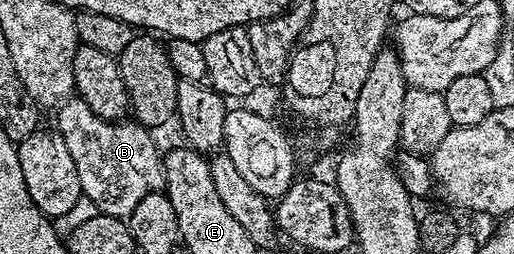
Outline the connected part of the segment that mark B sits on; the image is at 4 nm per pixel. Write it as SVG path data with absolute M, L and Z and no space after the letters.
M77 96L67 98L57 107L56 113L56 129L64 136L64 144L68 144L85 201L90 201L97 213L129 219L144 196L163 189L164 158L160 150L158 154L158 146L150 135L153 133L147 127L133 120L121 124L104 120Z

